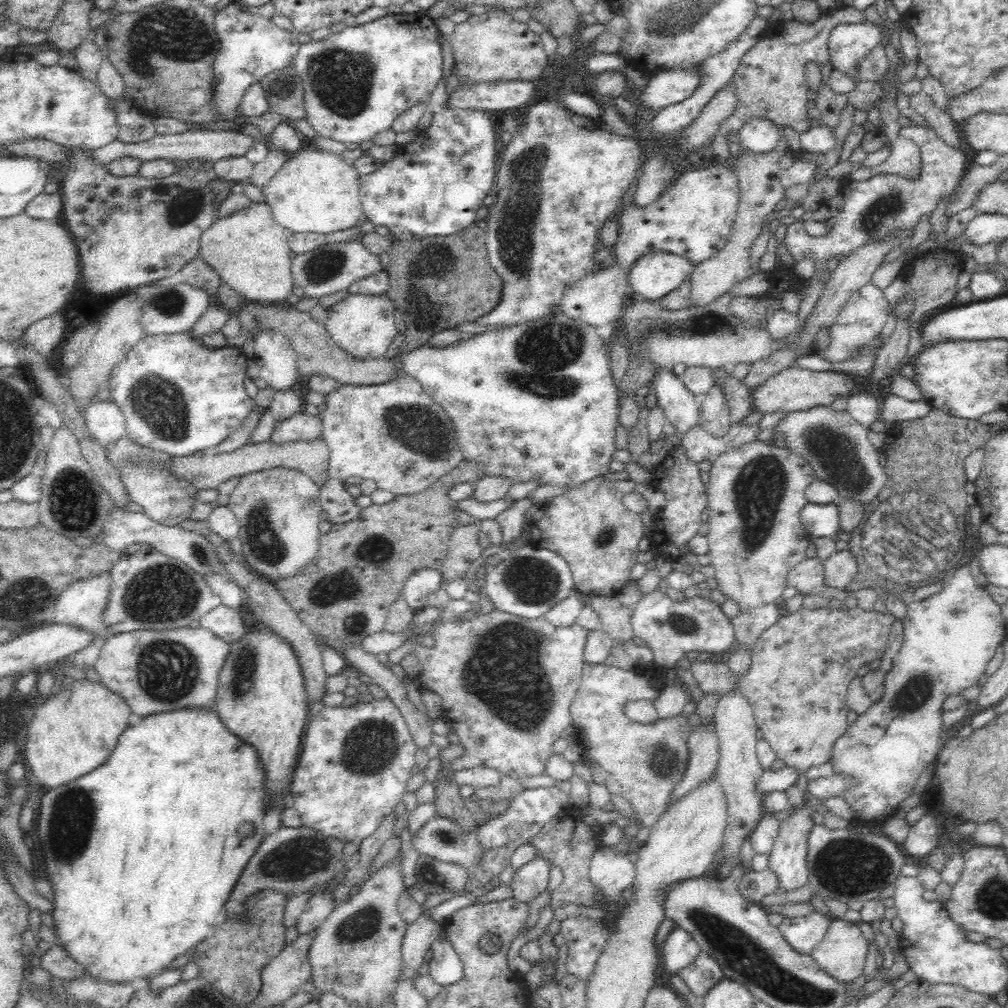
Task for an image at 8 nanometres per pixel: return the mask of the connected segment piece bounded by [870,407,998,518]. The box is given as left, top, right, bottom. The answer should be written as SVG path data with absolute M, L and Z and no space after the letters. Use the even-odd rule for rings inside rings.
M932 407L930 412L924 418L918 418L915 420L906 420L905 422L900 422L896 424L890 430L886 432L885 444L882 451L886 453L886 464L885 473L887 474L887 481L883 486L882 490L877 494L876 498L870 502L870 506L878 506L880 502L884 502L886 498L894 496L896 492L908 492L908 490L926 490L926 492L938 492L938 484L946 484L946 492L942 494L940 492L940 498L950 506L950 510L962 518L968 512L968 504L966 503L966 489L965 484L967 478L965 477L965 460L972 450L976 448L983 448L985 444L994 436L998 434L998 431L994 433L988 425L980 424L976 420L967 420L962 418L957 418L956 416L949 416L947 412L943 410ZM922 462L922 468L924 468L924 480L916 480L910 478L908 470L916 468L916 464Z

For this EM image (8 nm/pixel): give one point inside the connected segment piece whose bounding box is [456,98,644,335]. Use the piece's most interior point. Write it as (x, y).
(563, 175)

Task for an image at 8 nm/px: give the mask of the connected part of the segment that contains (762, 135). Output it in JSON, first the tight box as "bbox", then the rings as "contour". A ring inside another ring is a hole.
{"bbox":[740,116,782,153],"contour":[[[756,116],[740,128],[742,147],[753,153],[771,152],[782,138],[781,130],[765,116]]]}

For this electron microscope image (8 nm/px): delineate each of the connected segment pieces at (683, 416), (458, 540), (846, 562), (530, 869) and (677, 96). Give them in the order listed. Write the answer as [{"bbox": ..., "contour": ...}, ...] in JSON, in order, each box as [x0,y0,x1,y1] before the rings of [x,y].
[{"bbox":[650,368,700,437],"contour":[[[666,368],[656,371],[650,384],[665,419],[680,437],[700,424],[700,400],[685,387],[682,378]]]},{"bbox":[440,523,483,587],"contour":[[[481,523],[459,524],[453,530],[448,542],[448,554],[440,568],[443,576],[442,587],[464,576],[466,570],[472,566],[472,562],[480,558],[483,548],[478,542],[479,534],[481,534]]]},{"bbox":[822,549,858,590],"contour":[[[848,549],[834,552],[822,563],[826,586],[845,590],[850,581],[858,575],[858,562]]]},{"bbox":[510,857,551,904],"contour":[[[536,857],[523,864],[510,883],[514,899],[529,904],[547,890],[551,864],[543,857]]]},{"bbox":[638,67,701,112],"contour":[[[701,67],[658,71],[649,79],[638,102],[644,112],[654,112],[670,104],[686,100],[701,81]]]}]

